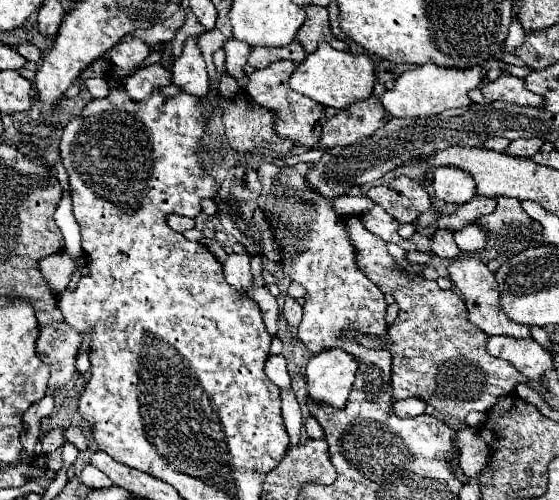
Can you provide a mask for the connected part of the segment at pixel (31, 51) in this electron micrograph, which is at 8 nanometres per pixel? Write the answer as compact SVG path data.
M19 44L19 46L17 46L17 52L19 52L23 58L31 60L31 62L39 62L39 60L41 60L41 50L39 50L37 46L33 46L33 44Z

